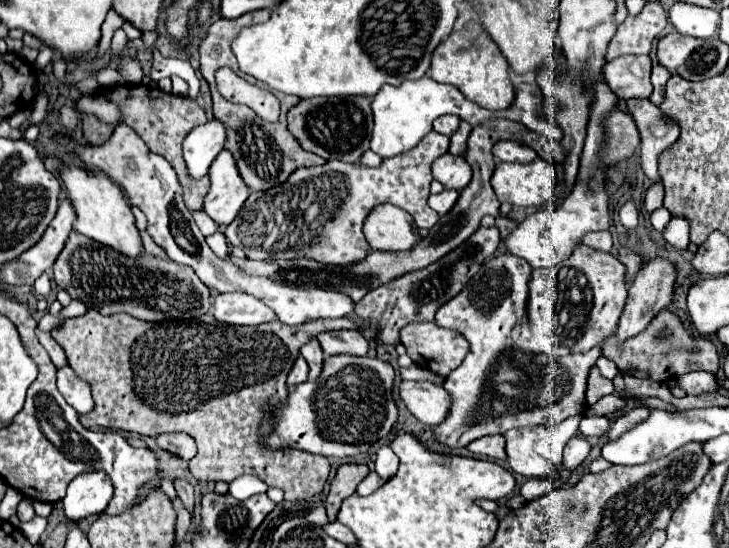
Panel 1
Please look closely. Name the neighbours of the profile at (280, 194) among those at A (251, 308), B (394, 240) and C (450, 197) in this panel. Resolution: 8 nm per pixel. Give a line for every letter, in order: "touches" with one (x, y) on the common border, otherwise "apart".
A: apart
B: touches (376, 206)
C: touches (431, 207)

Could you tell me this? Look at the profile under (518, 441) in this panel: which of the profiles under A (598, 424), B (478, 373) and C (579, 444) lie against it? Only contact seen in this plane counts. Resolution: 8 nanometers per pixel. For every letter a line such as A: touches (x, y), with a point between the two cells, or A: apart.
A: touches (578, 424)
B: touches (542, 425)
C: touches (564, 448)

